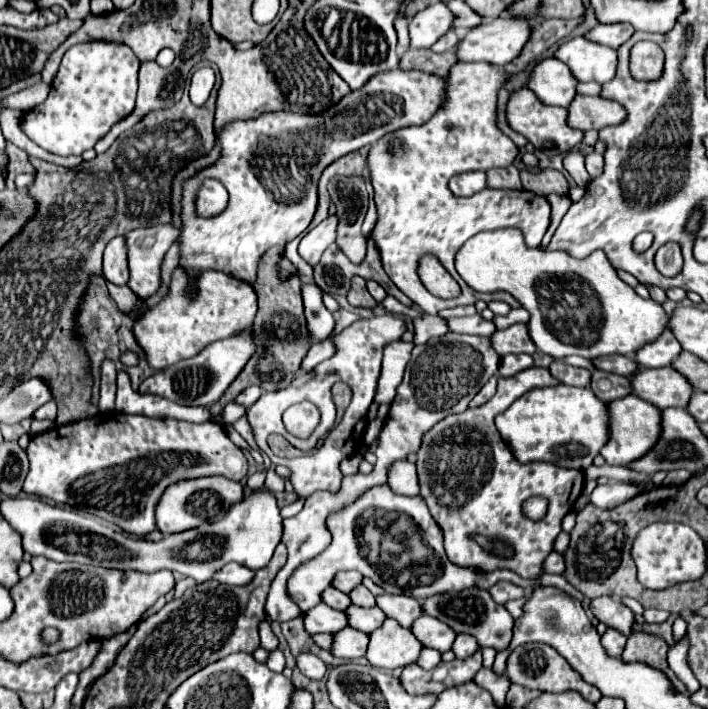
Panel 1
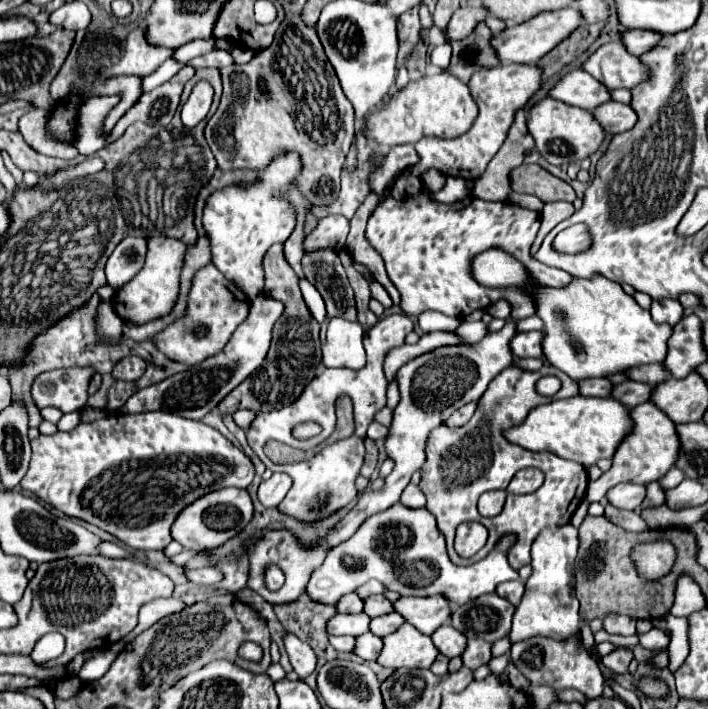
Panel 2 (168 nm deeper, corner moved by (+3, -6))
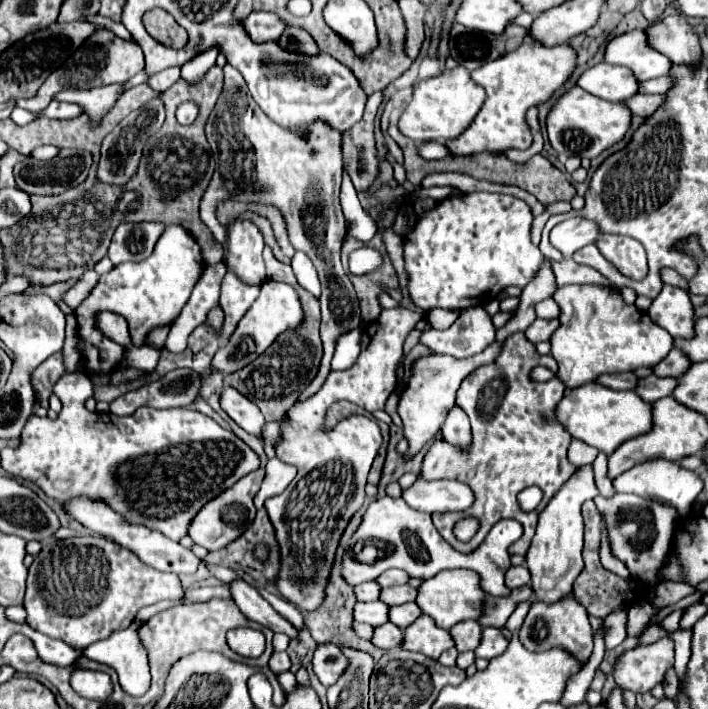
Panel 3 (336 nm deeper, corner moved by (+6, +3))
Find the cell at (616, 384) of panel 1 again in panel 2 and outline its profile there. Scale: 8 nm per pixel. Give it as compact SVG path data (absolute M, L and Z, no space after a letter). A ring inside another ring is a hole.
M627 380L622 382L622 384L614 386L612 398L618 400L618 402L622 402L628 408L634 408L634 406L646 402L650 398L650 392L652 392L650 384Z

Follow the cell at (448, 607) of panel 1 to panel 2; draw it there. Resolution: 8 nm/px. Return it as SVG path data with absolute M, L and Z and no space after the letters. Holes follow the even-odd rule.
M492 592L470 604L456 606L448 624L458 628L466 638L484 638L492 644L508 636L514 610L516 608L508 600Z

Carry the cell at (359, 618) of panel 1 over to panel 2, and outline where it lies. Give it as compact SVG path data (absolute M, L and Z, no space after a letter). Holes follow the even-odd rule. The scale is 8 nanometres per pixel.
M390 612L386 616L376 616L370 620L370 632L374 636L386 636L386 634L394 632L402 622L404 622L402 616L396 612Z

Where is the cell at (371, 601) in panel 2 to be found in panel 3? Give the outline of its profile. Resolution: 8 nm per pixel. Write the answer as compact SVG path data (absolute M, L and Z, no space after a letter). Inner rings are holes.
M399 585L399 587L387 587L381 591L381 601L385 601L387 605L401 605L407 601L415 601L417 589L411 585Z

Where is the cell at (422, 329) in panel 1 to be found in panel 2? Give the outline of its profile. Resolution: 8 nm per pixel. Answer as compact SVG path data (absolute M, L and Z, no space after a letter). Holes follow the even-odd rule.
M482 320L480 322L462 322L454 332L458 332L458 336L462 336L462 340L466 340L466 344L474 344L486 336L486 324Z

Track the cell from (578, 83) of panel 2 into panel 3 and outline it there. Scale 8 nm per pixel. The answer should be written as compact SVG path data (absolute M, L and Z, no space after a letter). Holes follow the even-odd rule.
M599 63L587 69L577 85L605 101L627 101L639 93L639 81L629 67Z

